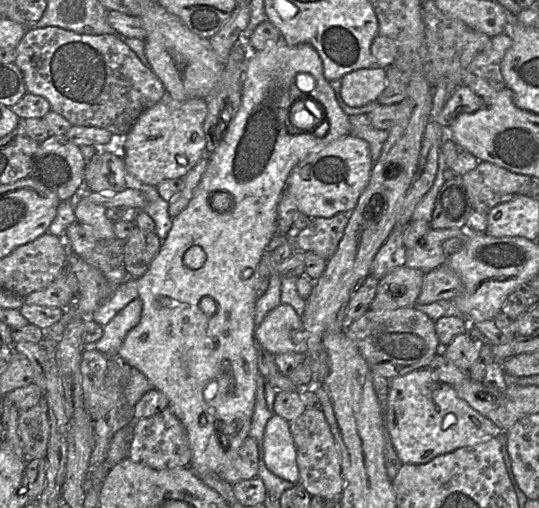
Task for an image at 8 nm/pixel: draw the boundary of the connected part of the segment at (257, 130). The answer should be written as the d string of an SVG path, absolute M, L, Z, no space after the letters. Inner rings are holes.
M281 38L280 40L275 41L272 45L267 45L263 50L250 50L245 75L243 77L241 104L235 117L230 122L221 142L214 152L207 154L209 156L209 164L207 169L203 174L197 188L195 189L188 205L172 219L171 229L168 232L167 237L162 241L159 252L150 263L147 271L141 277L135 278L138 290L137 298L139 298L142 302L141 318L139 323L127 333L114 358L119 359L122 363L125 363L128 366L140 371L149 380L153 389L160 391L167 397L169 401L168 407L172 409L172 412L180 420L186 430L192 455L189 467L196 475L204 472L215 472L219 474L225 466L230 465L231 461L236 457L244 440L249 436L251 419L255 406L256 379L259 375L256 350L257 343L254 338L254 332L256 329L254 311L257 301L254 289L255 272L258 268L262 255L266 253L270 240L277 233L277 207L280 197L285 190L288 178L293 169L307 155L319 151L335 140L341 139L348 135L351 135L351 124L349 117L340 108L330 82L325 79L323 74L322 60L312 45L299 44L296 46L290 46ZM299 73L309 73L316 80L314 89L307 95L303 94L296 85L296 76ZM304 97L316 102L316 104L318 104L323 111L324 120L328 124L328 130L323 137L318 137L313 133L313 130L321 126L322 122L317 124L311 130L300 130L288 122L292 106L297 101L300 103L306 102ZM217 191L225 191L231 195L232 205L228 210L216 211L211 207L212 195ZM204 297L211 298L216 305L216 311L212 315L207 315L200 309L199 303ZM235 421L238 424L238 432L234 435L226 436L217 428L217 424L219 423L227 422L230 423L230 425L233 425Z

